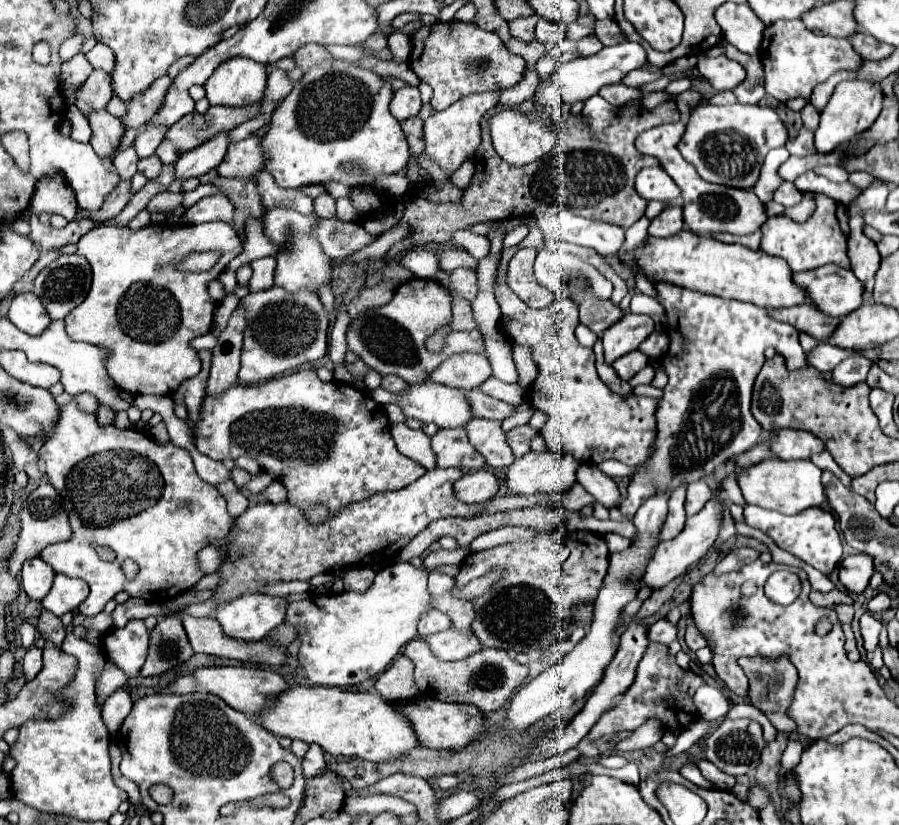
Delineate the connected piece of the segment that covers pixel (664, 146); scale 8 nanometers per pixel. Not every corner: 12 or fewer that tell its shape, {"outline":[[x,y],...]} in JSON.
{"outline":[[684,122],[638,136],[680,186],[698,234],[752,234],[766,208],[752,190],[706,182],[676,144]]}

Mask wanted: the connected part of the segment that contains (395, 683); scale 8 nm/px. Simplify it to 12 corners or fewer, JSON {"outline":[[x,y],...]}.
{"outline":[[400,654],[374,690],[388,702],[416,698],[414,664]]}

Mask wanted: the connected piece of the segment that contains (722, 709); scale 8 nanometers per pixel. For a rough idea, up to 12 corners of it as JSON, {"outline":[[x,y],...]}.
{"outline":[[716,686],[694,694],[706,720],[720,720],[730,710],[728,696]]}

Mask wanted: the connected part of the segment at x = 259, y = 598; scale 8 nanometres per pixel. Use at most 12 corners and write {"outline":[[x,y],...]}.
{"outline":[[262,592],[216,608],[232,638],[262,640],[288,602]]}

